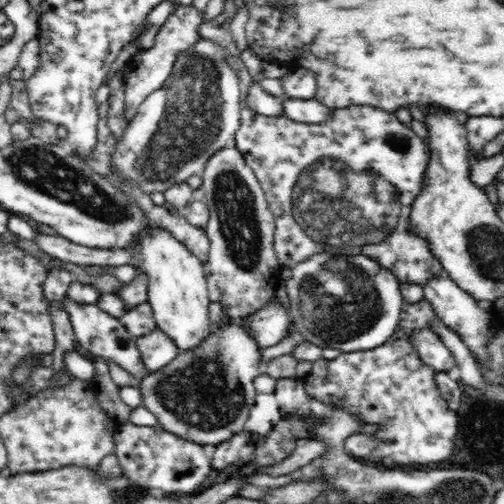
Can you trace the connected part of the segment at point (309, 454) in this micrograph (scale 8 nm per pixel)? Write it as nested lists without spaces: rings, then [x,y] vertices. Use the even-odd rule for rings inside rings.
[[[310,442],[306,446],[298,446],[297,449],[290,454],[290,457],[284,458],[282,462],[278,462],[278,465],[270,466],[270,469],[257,470],[258,474],[264,474],[268,476],[284,476],[291,474],[294,470],[306,464],[310,464],[312,460],[316,460],[316,456],[320,457],[324,452],[328,452],[328,443]],[[276,468],[276,470],[274,470]]]

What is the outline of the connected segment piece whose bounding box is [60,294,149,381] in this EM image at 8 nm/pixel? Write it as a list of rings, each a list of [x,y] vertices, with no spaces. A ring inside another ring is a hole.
[[[67,294],[66,298],[60,301],[62,301],[63,310],[67,313],[71,326],[74,328],[75,337],[73,339],[79,342],[85,350],[120,365],[138,381],[149,374],[149,371],[144,367],[144,363],[142,363],[142,359],[140,359],[134,338],[126,331],[126,327],[119,319],[103,311],[101,307],[94,303],[74,302]]]

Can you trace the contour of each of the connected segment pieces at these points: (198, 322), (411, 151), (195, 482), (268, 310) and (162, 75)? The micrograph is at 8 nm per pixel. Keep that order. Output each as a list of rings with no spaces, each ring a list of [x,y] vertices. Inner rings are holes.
[[[151,225],[141,233],[141,237],[129,250],[87,247],[59,234],[43,234],[37,229],[33,240],[40,250],[64,262],[116,268],[130,265],[136,267],[137,273],[146,273],[147,301],[152,307],[155,325],[175,343],[180,352],[195,350],[210,338],[212,332],[212,322],[208,318],[210,298],[203,264],[182,241],[174,238],[167,230]]]
[[[242,104],[239,110],[239,126],[238,132],[234,134],[235,148],[239,150],[243,156],[243,160],[254,171],[264,195],[266,195],[266,203],[272,213],[274,213],[274,222],[276,228],[274,230],[274,251],[276,256],[284,267],[292,267],[294,265],[308,260],[308,258],[320,253],[326,246],[326,251],[344,250],[350,252],[351,255],[363,254],[378,262],[380,266],[390,270],[392,274],[402,284],[426,284],[432,278],[438,276],[446,276],[442,263],[438,261],[436,255],[430,251],[428,241],[420,235],[416,235],[412,231],[410,225],[409,214],[411,212],[414,199],[422,192],[424,188],[424,174],[428,168],[430,153],[429,146],[414,134],[410,126],[402,123],[394,114],[386,112],[386,110],[378,110],[368,105],[352,105],[342,108],[333,109],[330,112],[330,118],[323,123],[301,123],[284,115],[263,115],[254,112],[247,104]]]
[[[128,422],[119,424],[118,427],[115,432],[115,454],[123,476],[134,484],[156,494],[193,494],[210,476],[213,466],[206,456],[204,445],[183,439],[164,429],[158,430],[156,426],[136,426]]]
[[[278,298],[245,318],[248,333],[262,348],[276,346],[286,340],[290,335],[289,322],[288,309],[283,307]]]
[[[192,5],[176,7],[175,11],[171,12],[166,22],[161,26],[161,29],[158,30],[154,45],[148,49],[140,49],[133,59],[129,59],[125,63],[122,70],[118,70],[122,74],[125,87],[125,117],[128,122],[133,120],[143,100],[152,92],[161,88],[171,73],[177,56],[187,51],[199,37],[197,36],[197,28],[201,23],[206,22],[202,17],[203,13]]]

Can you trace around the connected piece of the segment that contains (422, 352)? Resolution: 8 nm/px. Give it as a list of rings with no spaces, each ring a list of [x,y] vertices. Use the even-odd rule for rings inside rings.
[[[429,327],[411,333],[411,339],[422,362],[430,365],[435,371],[447,372],[456,366],[450,347],[444,345],[444,342]]]

